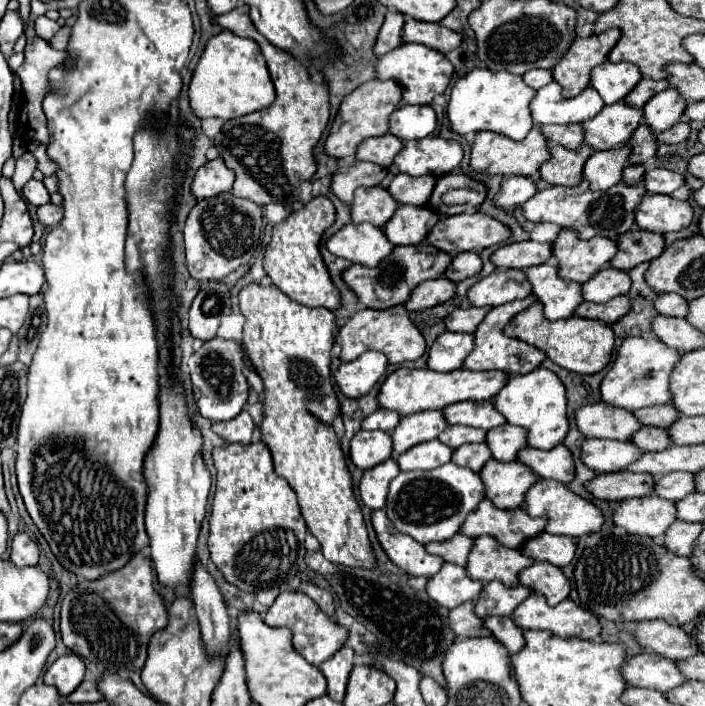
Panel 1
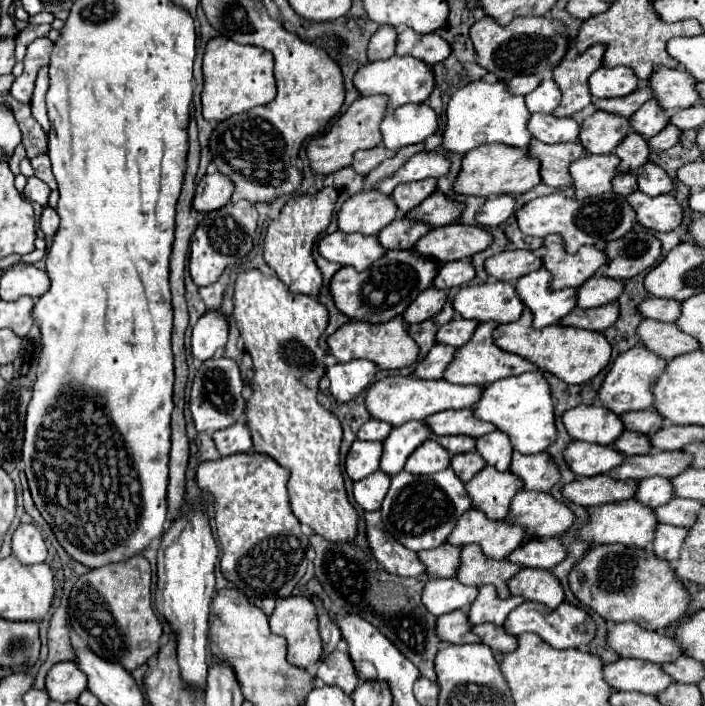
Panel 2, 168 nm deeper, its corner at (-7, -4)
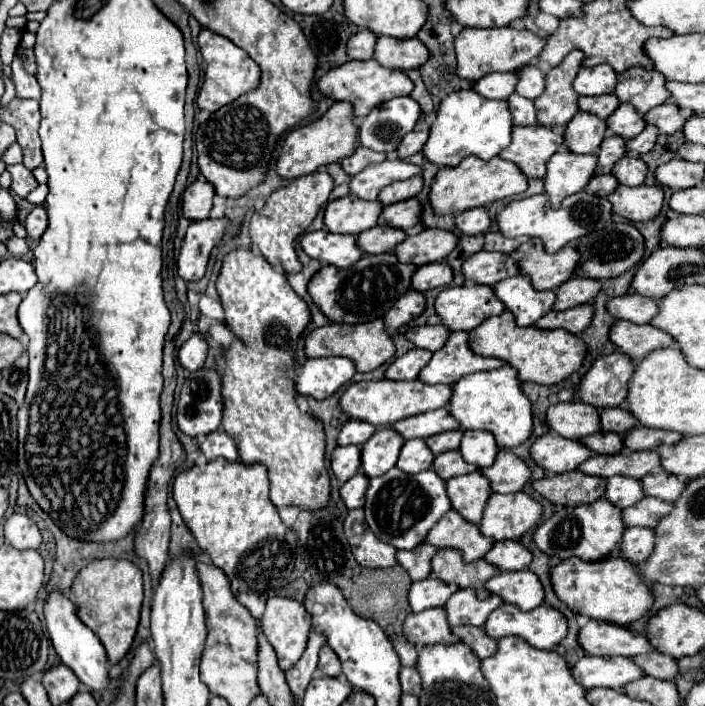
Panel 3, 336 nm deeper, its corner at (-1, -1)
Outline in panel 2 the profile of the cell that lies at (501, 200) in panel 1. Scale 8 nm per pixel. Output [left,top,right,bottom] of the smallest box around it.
[476,196,516,226]

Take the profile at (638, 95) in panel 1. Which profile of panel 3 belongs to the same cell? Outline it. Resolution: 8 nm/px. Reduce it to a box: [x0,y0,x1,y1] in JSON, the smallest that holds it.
[578,95,620,119]

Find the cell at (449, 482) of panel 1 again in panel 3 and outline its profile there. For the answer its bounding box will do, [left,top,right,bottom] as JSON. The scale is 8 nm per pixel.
[366,467,450,551]

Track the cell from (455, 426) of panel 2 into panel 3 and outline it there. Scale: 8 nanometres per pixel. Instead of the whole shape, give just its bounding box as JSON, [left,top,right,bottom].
[392,407,460,439]

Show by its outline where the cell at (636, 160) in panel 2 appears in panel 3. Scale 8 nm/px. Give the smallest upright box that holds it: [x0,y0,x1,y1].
[594,137,626,175]

